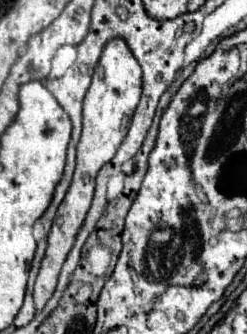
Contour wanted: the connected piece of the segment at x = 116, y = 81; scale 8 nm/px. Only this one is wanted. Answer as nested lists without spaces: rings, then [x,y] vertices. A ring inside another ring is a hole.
[[[122,37],[110,39],[104,45],[104,51],[98,59],[98,65],[94,69],[92,75],[92,83],[90,89],[86,91],[84,103],[82,103],[82,111],[84,111],[84,129],[82,129],[82,137],[78,141],[76,147],[76,171],[74,171],[74,179],[70,183],[70,189],[64,197],[64,201],[58,207],[58,213],[54,217],[54,225],[48,233],[48,247],[46,247],[46,255],[42,259],[38,277],[36,277],[36,285],[34,285],[34,303],[36,309],[40,311],[46,301],[52,297],[54,289],[56,289],[56,281],[58,281],[58,273],[62,269],[62,263],[66,261],[66,255],[70,251],[70,247],[74,245],[74,237],[90,209],[92,203],[92,195],[94,195],[94,179],[100,171],[102,165],[106,165],[116,149],[120,147],[122,139],[126,137],[126,131],[130,127],[130,119],[134,115],[134,109],[140,101],[142,95],[142,69],[136,61],[136,57],[132,55],[130,47],[126,45],[126,41]]]

